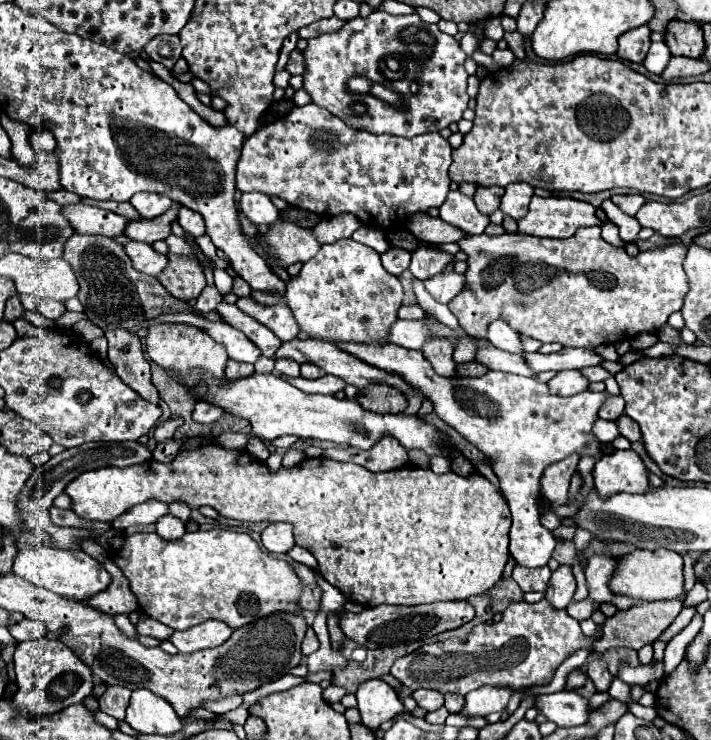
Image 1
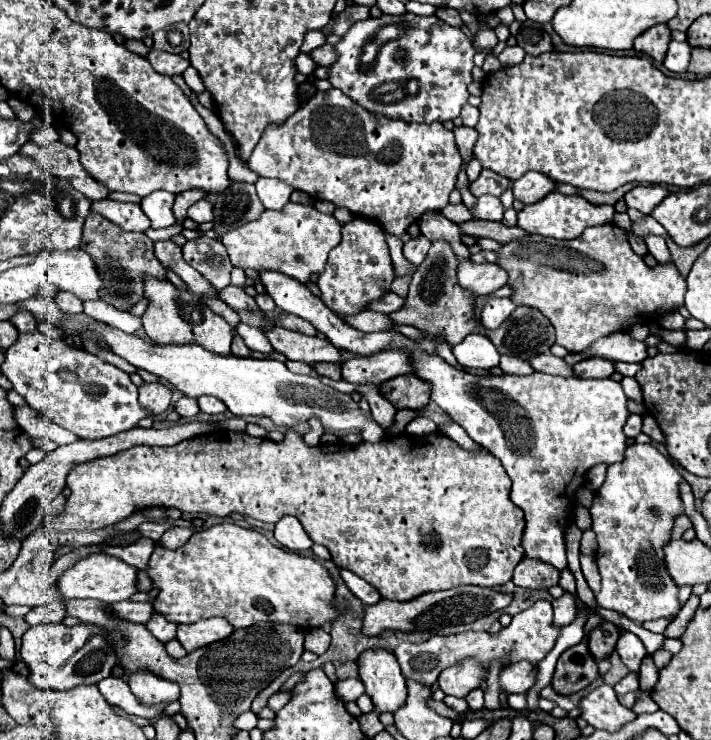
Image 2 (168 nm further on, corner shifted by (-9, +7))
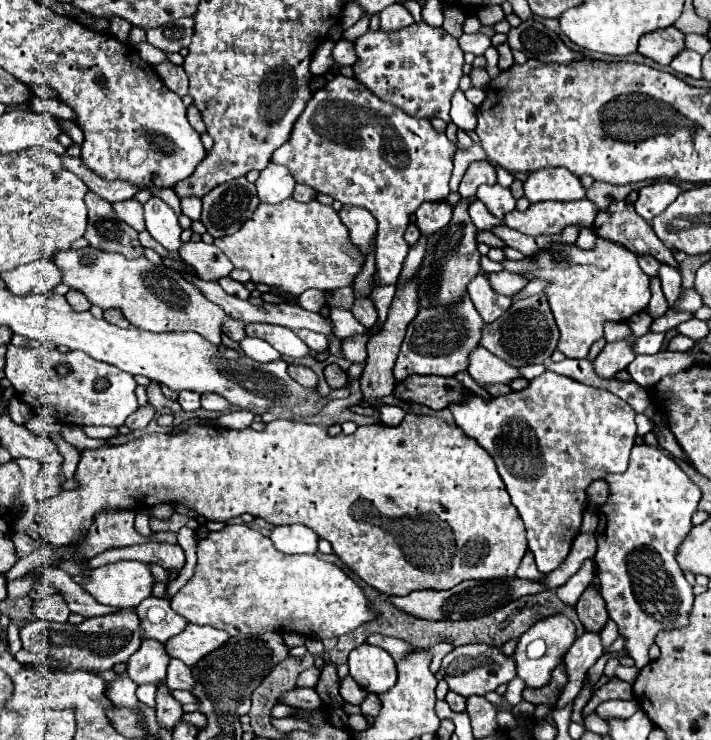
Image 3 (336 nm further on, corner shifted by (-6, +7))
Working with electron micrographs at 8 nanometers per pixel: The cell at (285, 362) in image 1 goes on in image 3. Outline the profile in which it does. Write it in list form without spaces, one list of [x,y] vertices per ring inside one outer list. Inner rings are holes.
[[[289,364],[289,376],[293,380],[297,380],[301,386],[317,386],[317,376],[311,368],[307,366],[297,366],[297,364]]]

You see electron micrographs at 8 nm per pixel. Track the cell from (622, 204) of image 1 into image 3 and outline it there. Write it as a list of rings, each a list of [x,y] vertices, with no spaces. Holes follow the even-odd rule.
[[[655,182],[639,190],[639,198],[633,206],[645,222],[651,222],[651,218],[661,214],[679,194],[681,188],[675,182]]]

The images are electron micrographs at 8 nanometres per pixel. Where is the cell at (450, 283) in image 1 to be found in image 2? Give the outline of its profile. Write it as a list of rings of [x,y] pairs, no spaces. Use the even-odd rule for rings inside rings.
[[[464,260],[458,266],[458,282],[460,286],[472,290],[476,296],[484,296],[506,286],[508,274],[498,264],[490,264],[490,262],[476,264],[476,262]]]

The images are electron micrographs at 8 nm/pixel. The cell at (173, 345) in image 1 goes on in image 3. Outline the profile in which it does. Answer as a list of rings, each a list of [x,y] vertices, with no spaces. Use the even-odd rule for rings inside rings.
[[[85,246],[81,250],[59,252],[55,258],[57,268],[63,272],[63,284],[87,296],[87,300],[103,310],[119,308],[125,318],[149,332],[199,332],[211,344],[221,344],[221,326],[225,312],[217,304],[209,302],[193,284],[189,284],[177,270],[167,266],[153,266],[145,256],[137,260],[125,260],[121,254],[101,252]]]

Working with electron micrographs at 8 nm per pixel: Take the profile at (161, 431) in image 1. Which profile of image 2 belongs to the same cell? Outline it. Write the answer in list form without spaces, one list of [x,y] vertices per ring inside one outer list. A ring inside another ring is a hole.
[[[182,396],[178,402],[176,402],[176,412],[182,416],[182,418],[194,418],[200,408],[198,408],[198,402],[194,398],[188,398],[188,396]]]

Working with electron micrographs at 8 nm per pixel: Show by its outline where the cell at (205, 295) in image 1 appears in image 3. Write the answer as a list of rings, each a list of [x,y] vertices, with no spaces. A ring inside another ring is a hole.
[[[109,309],[104,311],[103,318],[109,323],[115,324],[121,328],[128,328],[130,323],[117,309]]]

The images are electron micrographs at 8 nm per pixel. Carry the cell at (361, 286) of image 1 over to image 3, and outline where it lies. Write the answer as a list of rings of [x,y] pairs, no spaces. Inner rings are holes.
[[[343,206],[339,216],[349,230],[349,238],[353,246],[357,246],[363,252],[363,256],[367,256],[371,252],[371,242],[377,234],[375,216],[365,208],[357,208],[357,206]]]

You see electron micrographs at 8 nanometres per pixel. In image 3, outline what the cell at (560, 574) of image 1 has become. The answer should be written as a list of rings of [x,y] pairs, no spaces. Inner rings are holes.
[[[553,614],[549,618],[539,620],[533,624],[521,638],[515,648],[515,662],[517,662],[517,676],[527,684],[527,688],[541,688],[549,682],[551,670],[561,662],[563,654],[571,648],[575,642],[575,624],[563,616],[563,614]]]

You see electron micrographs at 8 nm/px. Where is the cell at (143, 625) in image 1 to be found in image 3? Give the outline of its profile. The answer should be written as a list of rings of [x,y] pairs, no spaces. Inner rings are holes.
[[[45,568],[41,582],[55,586],[65,596],[69,610],[75,612],[75,614],[81,614],[83,618],[107,616],[107,614],[119,612],[113,606],[105,606],[105,604],[99,604],[97,600],[93,600],[93,596],[89,596],[89,592],[79,588],[79,584],[59,568]]]

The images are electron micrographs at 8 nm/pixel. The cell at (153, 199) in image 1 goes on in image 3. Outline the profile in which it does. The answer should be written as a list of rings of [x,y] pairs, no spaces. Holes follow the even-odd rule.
[[[151,196],[145,204],[145,222],[147,222],[147,232],[165,248],[169,250],[179,250],[181,240],[181,226],[177,222],[177,214],[171,210],[169,204],[165,204],[161,198]]]

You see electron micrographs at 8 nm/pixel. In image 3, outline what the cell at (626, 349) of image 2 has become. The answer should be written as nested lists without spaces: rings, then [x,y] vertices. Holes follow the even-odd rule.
[[[649,332],[649,334],[645,334],[645,336],[641,336],[641,338],[635,340],[633,352],[635,354],[655,354],[655,352],[661,350],[663,338],[665,338],[665,334],[653,334],[653,332]]]

